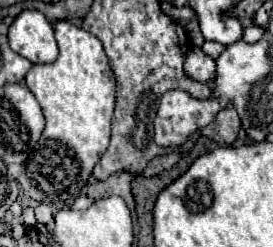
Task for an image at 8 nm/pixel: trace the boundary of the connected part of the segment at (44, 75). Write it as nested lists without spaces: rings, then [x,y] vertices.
[[[58,21],[54,25],[54,31],[60,47],[60,57],[48,65],[34,65],[26,75],[26,85],[34,93],[44,111],[46,129],[34,151],[28,155],[28,161],[18,181],[22,185],[22,191],[30,199],[46,205],[64,207],[70,205],[82,193],[84,185],[88,183],[88,177],[92,175],[94,165],[100,161],[110,143],[110,119],[116,105],[116,79],[108,65],[102,43],[94,35],[68,21]]]

